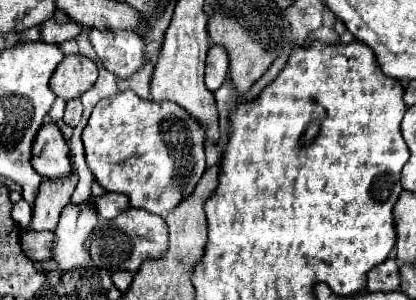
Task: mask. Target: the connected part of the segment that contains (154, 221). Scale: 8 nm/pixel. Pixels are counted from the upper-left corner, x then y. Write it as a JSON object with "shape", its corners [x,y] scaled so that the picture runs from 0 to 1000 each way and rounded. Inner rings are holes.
{"shape":[[[305,697],[281,730],[262,737],[262,750],[248,750],[224,777],[219,797],[219,857],[243,897],[262,903],[334,903],[339,877],[349,863],[382,863],[406,830],[406,790],[401,790],[401,743],[392,723],[368,717],[349,697]]]}

